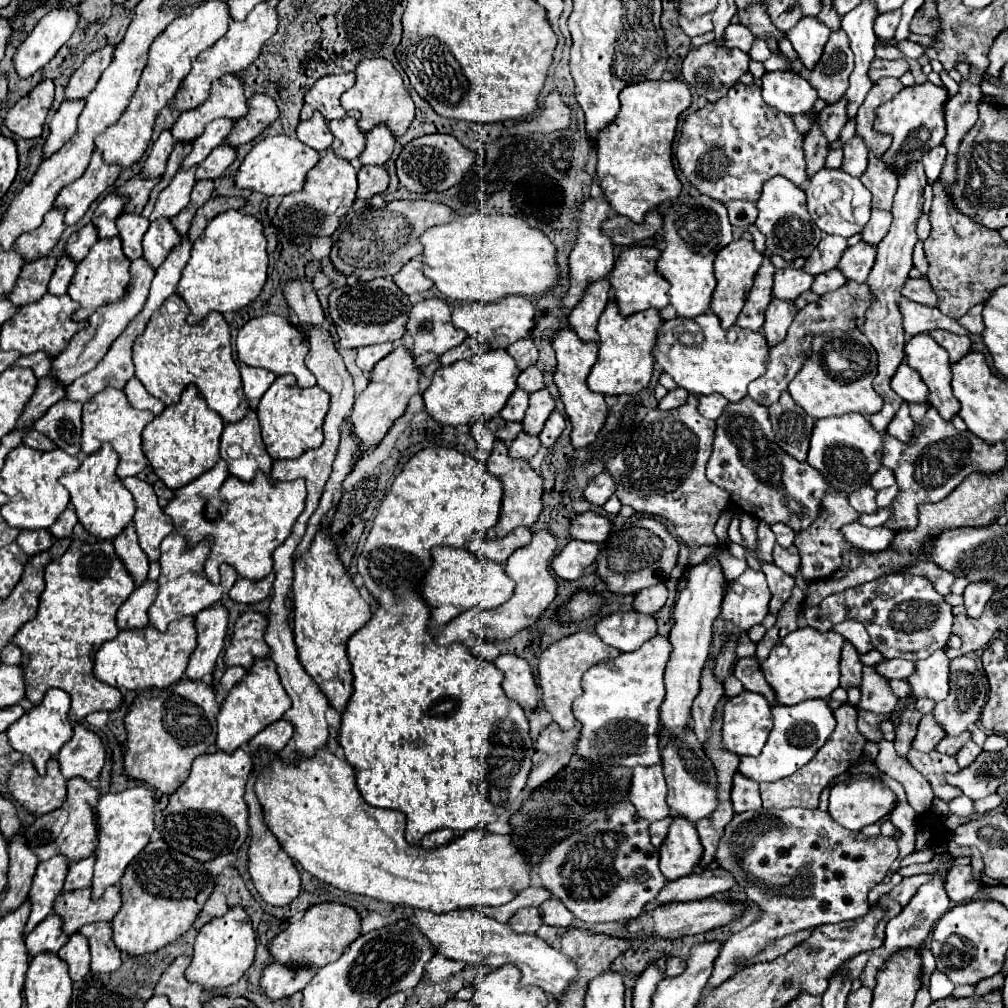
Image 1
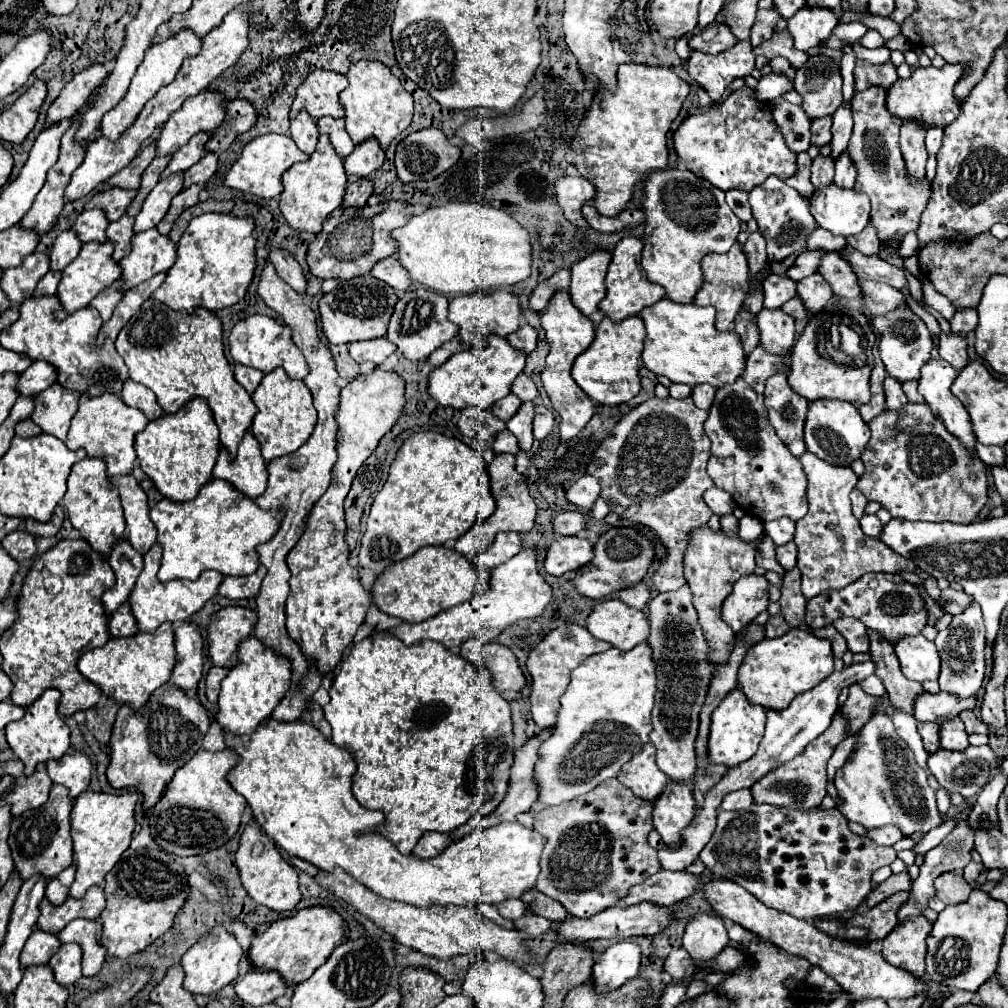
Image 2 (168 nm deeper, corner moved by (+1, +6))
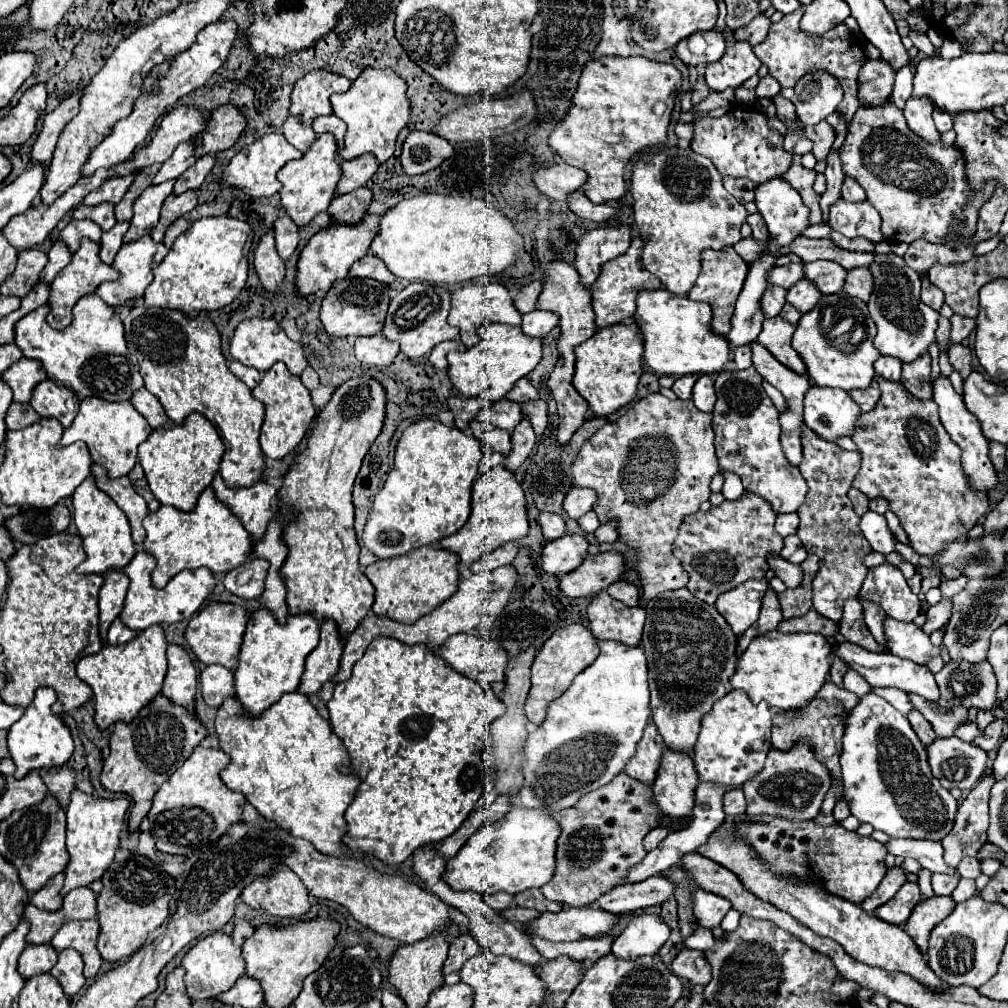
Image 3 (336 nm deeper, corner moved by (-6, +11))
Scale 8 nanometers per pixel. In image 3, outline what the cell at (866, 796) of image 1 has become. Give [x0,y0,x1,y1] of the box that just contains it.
[843,693,957,841]

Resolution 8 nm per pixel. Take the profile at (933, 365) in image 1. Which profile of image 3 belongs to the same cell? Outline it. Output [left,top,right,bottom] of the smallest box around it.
[933,377,999,491]

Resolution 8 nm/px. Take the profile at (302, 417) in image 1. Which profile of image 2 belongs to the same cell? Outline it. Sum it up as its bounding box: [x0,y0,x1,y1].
[252,368,316,460]

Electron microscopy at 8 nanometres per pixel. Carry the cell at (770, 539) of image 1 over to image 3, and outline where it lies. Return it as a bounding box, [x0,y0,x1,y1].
[769,557,803,589]

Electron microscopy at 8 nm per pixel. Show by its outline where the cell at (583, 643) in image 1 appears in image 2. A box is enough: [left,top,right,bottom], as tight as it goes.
[526,624,612,728]

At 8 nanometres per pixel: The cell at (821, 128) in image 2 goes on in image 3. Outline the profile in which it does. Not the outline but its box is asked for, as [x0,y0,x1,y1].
[803,121,835,161]

